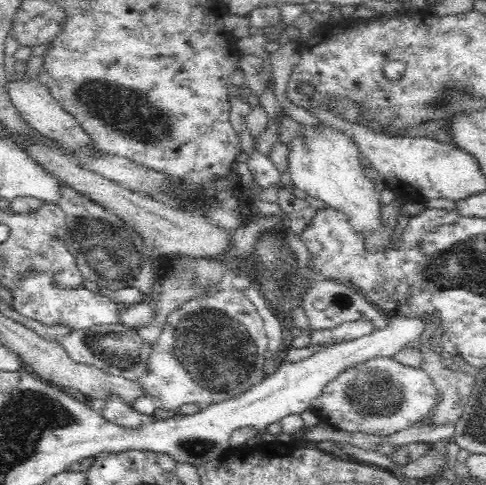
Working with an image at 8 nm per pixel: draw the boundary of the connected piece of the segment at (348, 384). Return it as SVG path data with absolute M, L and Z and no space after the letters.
M380 357L371 358L340 373L331 383L326 385L324 393L312 402L311 410L317 414L320 420L325 421L334 429L386 436L411 427L420 418L426 417L436 402L436 385L424 370L420 367L404 366L392 360L392 357Z

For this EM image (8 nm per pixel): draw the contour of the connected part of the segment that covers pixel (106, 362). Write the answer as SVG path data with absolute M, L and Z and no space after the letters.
M98 324L88 330L76 330L67 336L50 341L64 349L70 358L82 365L90 365L106 374L124 377L130 380L140 378L144 374L145 363L151 350L151 344L145 342L134 330L126 330L124 326L115 324Z

